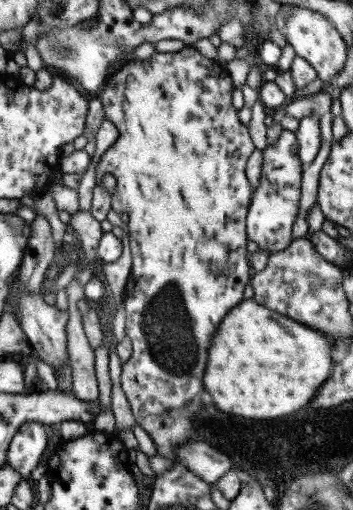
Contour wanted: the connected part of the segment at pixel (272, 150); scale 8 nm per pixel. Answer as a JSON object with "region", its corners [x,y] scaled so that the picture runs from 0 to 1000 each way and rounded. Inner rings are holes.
{"region":[[[807,253],[796,255],[788,271],[771,284],[759,284],[742,294],[745,308],[737,349],[725,369],[717,373],[694,424],[694,461],[700,463],[708,484],[722,484],[742,492],[756,490],[765,496],[790,496],[827,475],[824,447],[844,420],[858,329],[841,298],[844,284],[836,261]]]}

